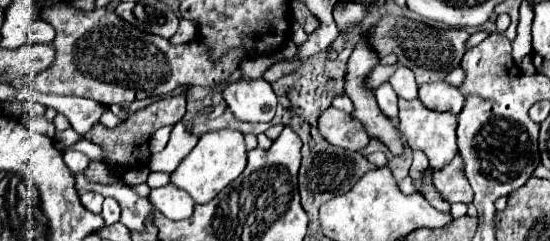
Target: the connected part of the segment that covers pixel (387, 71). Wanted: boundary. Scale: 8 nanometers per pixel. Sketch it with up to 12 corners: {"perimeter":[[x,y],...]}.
{"perimeter":[[400,63],[378,65],[368,77],[368,85],[376,89],[392,77]]}

